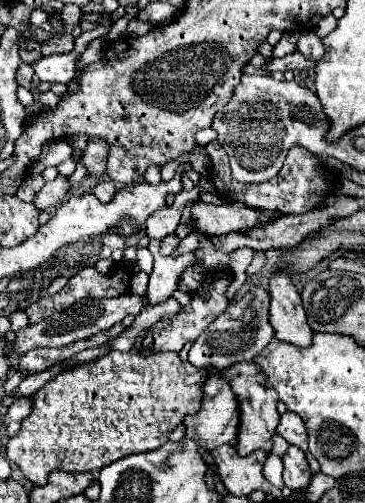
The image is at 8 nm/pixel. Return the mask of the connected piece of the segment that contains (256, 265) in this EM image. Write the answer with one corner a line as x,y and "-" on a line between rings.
254,252
254,258
252,258
250,266
246,268
246,274
248,274
248,276
254,276
254,274
258,274
258,272
262,270
264,262
266,262
266,256
264,256
264,252

